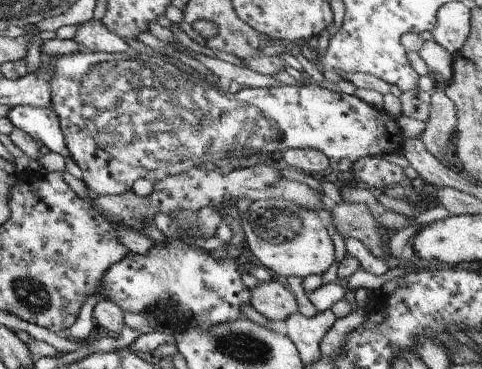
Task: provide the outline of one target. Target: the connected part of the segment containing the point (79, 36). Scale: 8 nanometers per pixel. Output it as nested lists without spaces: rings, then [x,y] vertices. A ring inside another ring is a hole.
[[[90,19],[77,26],[73,40],[79,45],[78,52],[122,53],[130,50],[123,39],[107,32],[99,21]]]

